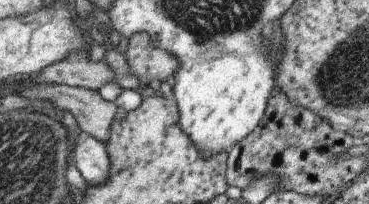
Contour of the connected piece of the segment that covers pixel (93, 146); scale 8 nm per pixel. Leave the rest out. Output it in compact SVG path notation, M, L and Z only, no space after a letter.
M81 133L74 146L74 166L90 185L104 183L109 172L109 159L104 144L93 135Z

